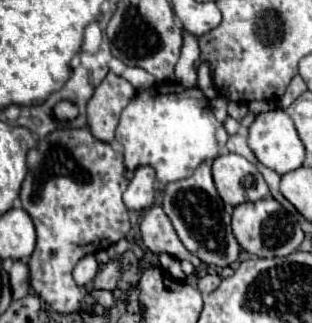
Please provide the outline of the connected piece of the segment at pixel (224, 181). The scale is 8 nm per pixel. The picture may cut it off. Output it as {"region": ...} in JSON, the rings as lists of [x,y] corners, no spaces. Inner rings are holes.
{"region":[[[230,150],[212,162],[212,176],[220,198],[228,206],[272,196],[264,174],[252,162]]]}

